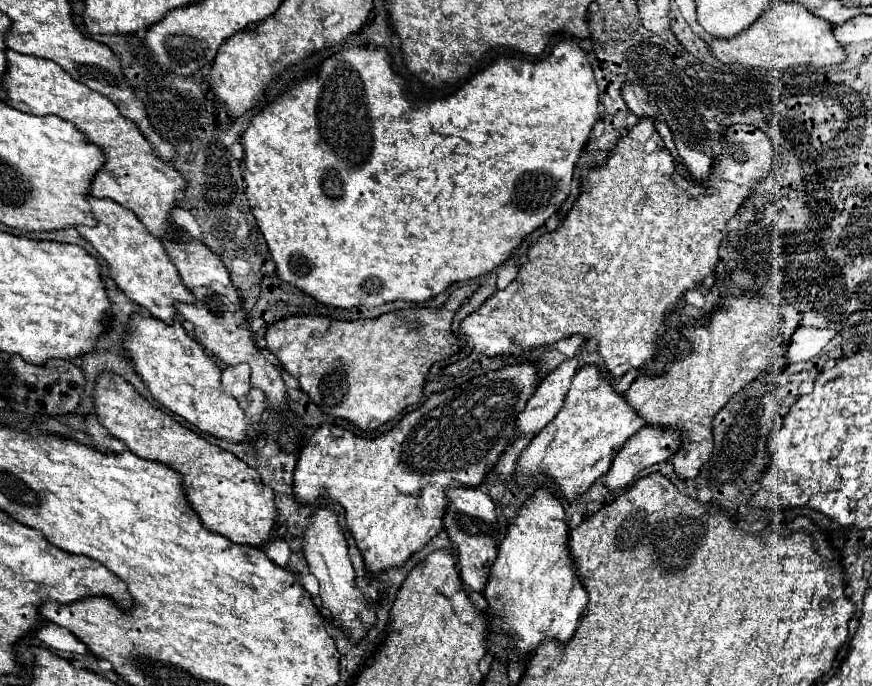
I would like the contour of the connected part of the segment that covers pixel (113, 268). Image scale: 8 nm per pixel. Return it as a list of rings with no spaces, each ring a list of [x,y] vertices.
[[[88,195],[92,217],[96,219],[94,227],[78,225],[78,233],[92,243],[92,247],[102,255],[108,263],[110,279],[116,283],[116,287],[134,303],[148,309],[154,317],[164,319],[164,323],[172,323],[176,311],[174,301],[186,301],[192,303],[190,291],[182,285],[182,279],[168,259],[162,243],[158,237],[150,235],[146,227],[136,219],[136,215],[122,205],[116,205],[112,199],[98,199]]]

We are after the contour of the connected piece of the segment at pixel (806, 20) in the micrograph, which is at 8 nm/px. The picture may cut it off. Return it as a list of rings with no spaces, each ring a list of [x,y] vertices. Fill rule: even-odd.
[[[772,3],[756,23],[748,31],[732,39],[714,39],[710,43],[710,51],[722,63],[740,63],[746,67],[760,69],[790,69],[798,65],[826,67],[826,65],[842,65],[846,61],[844,47],[834,37],[834,27],[806,11],[798,3]]]

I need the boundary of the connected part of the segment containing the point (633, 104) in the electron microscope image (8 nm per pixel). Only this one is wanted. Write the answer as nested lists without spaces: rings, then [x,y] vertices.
[[[632,83],[624,85],[624,89],[622,89],[622,97],[624,97],[628,109],[630,109],[638,119],[648,117],[648,119],[654,119],[654,121],[656,121],[656,117],[658,117],[658,109],[648,101],[646,91],[644,91],[640,85],[632,85]]]

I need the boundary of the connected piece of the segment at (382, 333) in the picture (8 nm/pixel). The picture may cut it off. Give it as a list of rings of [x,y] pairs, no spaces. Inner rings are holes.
[[[466,285],[450,293],[448,301],[438,307],[412,307],[404,311],[384,313],[374,319],[360,321],[336,321],[318,315],[290,315],[274,323],[266,331],[266,349],[276,355],[280,365],[300,381],[300,389],[328,415],[342,417],[362,431],[374,431],[386,421],[394,419],[400,411],[414,405],[422,397],[424,377],[428,369],[458,351],[460,341],[452,335],[452,315],[458,311],[462,301],[472,295],[472,287]]]

